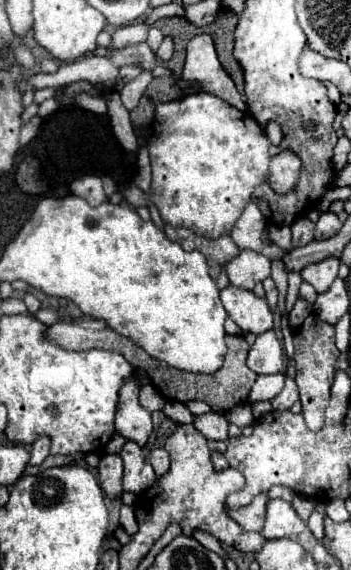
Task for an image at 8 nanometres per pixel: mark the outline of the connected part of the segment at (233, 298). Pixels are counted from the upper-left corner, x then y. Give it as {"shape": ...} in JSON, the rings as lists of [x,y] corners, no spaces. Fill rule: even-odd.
{"shape":[[[229,284],[221,290],[221,302],[227,314],[243,332],[263,334],[273,328],[273,312],[265,298],[257,298],[253,292]]]}

